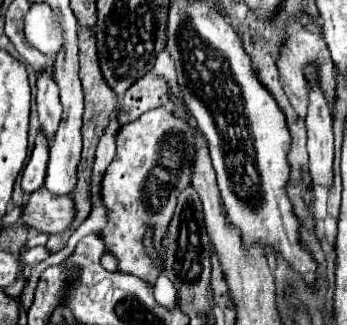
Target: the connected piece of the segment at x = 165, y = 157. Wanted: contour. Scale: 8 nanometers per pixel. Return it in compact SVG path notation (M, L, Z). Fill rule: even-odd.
M156 108L156 110L144 112L138 120L120 128L120 132L116 136L116 156L114 156L112 164L108 166L108 170L104 172L104 178L102 178L102 184L100 184L102 204L108 210L108 224L104 226L104 230L98 232L98 236L104 242L104 252L112 254L118 260L118 268L116 268L118 272L138 276L138 278L146 280L150 286L156 284L156 278L160 276L160 272L164 268L162 240L166 238L166 232L168 232L168 226L170 226L170 220L172 220L172 214L174 214L174 208L176 208L176 198L178 198L180 190L190 184L192 160L194 160L192 130L186 122L176 118L166 108ZM148 226L154 228L152 244L156 248L156 254L158 254L160 262L154 262L144 248L144 234L146 234Z

